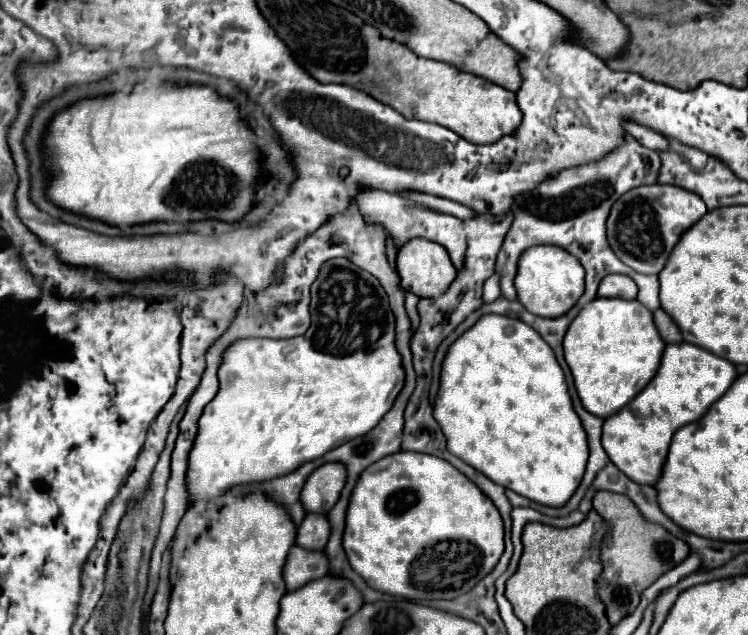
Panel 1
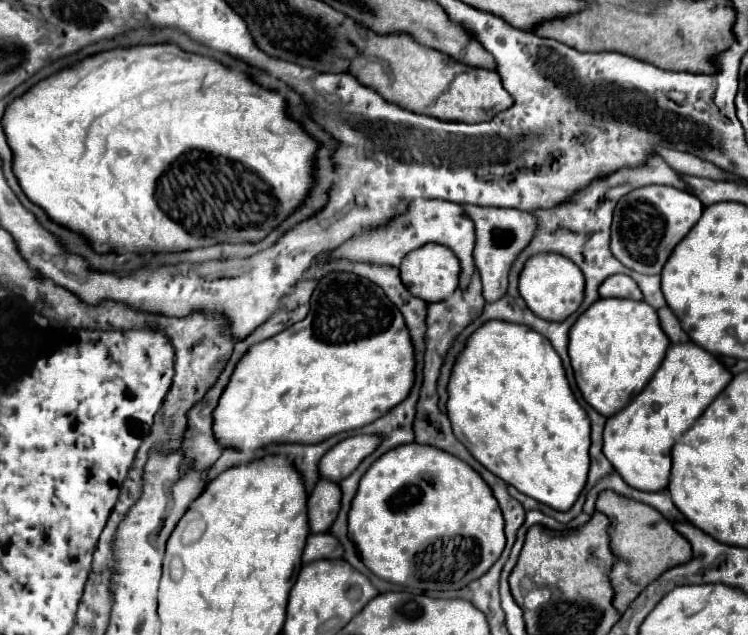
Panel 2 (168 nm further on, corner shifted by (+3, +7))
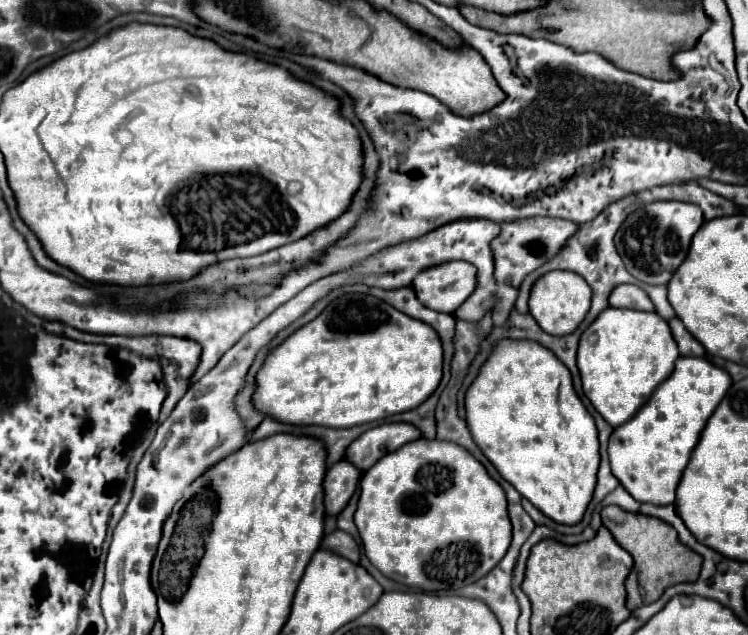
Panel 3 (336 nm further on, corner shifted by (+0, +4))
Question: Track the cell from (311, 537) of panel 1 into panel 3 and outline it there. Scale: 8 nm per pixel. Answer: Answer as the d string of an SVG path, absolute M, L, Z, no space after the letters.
M345 460L333 464L327 470L327 476L323 482L323 490L325 490L325 502L323 504L325 504L327 516L337 516L339 512L343 512L343 508L347 506L349 498L353 496L353 492L357 488L359 474L361 472Z

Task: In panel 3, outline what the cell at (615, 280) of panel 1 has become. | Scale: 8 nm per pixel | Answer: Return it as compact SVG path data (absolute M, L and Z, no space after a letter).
M619 284L611 296L609 304L615 308L631 308L631 310L645 310L653 312L653 302L649 302L649 296L635 284Z

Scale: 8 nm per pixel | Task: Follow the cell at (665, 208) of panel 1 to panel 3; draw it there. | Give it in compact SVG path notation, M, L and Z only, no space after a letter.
M673 200L651 202L627 216L615 234L615 246L631 276L647 284L667 284L673 272L685 260L691 238L703 222L703 212L695 204Z

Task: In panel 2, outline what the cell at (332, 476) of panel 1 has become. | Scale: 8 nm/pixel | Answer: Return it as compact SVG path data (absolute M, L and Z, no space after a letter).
M354 435L340 441L322 457L320 477L340 483L360 465L362 459L376 451L380 441L382 439L378 435Z

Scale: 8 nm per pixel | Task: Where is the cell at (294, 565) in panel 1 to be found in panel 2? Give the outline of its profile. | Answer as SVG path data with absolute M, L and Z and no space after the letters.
M312 533L308 537L302 561L310 563L316 559L340 559L342 553L344 553L344 547L332 533L322 533L322 535Z

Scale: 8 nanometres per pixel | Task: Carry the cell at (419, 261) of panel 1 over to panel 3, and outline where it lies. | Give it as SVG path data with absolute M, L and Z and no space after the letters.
M447 262L435 268L425 268L413 280L419 300L437 312L453 314L475 290L477 268L469 262Z

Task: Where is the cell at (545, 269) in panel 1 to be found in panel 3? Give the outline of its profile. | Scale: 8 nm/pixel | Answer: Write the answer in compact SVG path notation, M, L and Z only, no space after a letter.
M551 270L543 274L531 288L529 296L529 312L537 320L537 324L553 334L553 336L563 336L573 332L581 320L585 318L587 310L591 306L591 288L589 284L573 272L563 272L563 270Z

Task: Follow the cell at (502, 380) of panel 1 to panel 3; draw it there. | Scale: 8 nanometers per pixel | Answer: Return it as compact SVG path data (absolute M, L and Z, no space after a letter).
M503 340L503 344L493 346L487 362L467 388L465 410L473 442L521 496L559 524L577 524L583 518L597 482L599 440L591 414L573 390L567 366L559 364L541 344L531 344L531 340Z

